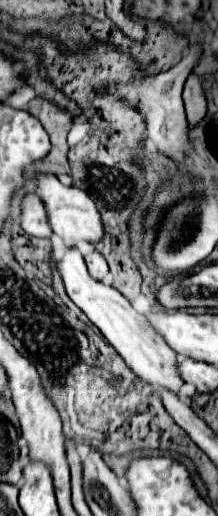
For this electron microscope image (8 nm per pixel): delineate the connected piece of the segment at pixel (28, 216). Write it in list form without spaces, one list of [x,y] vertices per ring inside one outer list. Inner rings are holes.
[[[25,194],[21,200],[21,216],[19,216],[21,228],[39,238],[51,238],[51,228],[43,210],[43,202],[37,194]]]

